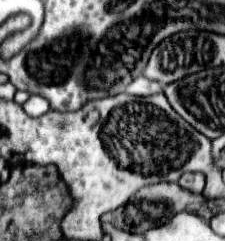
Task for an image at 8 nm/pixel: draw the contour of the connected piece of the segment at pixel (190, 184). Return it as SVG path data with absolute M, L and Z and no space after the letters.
M184 173L178 181L178 185L190 193L202 193L206 183L206 175L204 173Z

